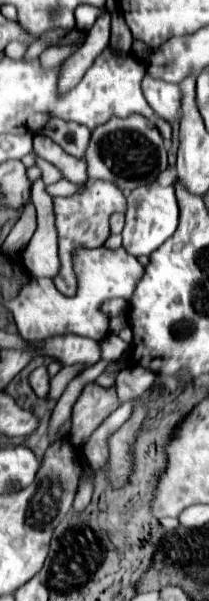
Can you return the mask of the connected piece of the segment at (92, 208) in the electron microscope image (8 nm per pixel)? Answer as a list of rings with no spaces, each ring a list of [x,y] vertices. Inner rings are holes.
[[[95,181],[87,183],[77,195],[73,197],[55,197],[55,225],[59,231],[59,259],[61,259],[61,271],[55,277],[55,285],[63,295],[75,295],[77,293],[77,273],[73,267],[73,257],[79,247],[91,249],[101,247],[109,237],[109,219],[113,213],[125,213],[125,195],[121,189],[107,181]]]

